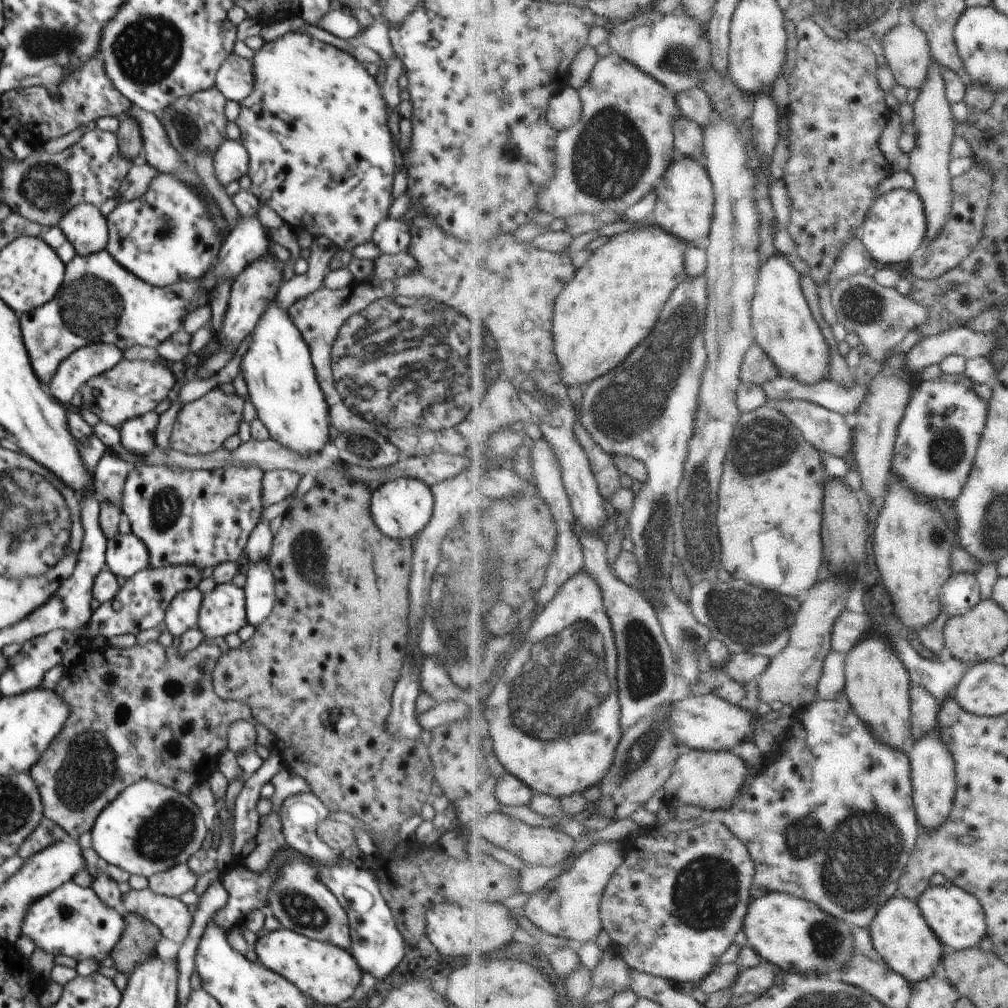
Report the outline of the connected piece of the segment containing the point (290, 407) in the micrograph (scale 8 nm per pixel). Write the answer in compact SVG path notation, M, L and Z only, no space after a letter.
M277 298L270 302L270 306L266 308L266 312L262 314L251 333L253 340L250 340L250 346L242 357L241 365L250 400L256 408L257 417L268 429L270 439L298 452L300 456L322 452L326 443L331 442L334 433L329 424L329 408L318 384L308 345L298 328L292 324L288 311L278 306Z

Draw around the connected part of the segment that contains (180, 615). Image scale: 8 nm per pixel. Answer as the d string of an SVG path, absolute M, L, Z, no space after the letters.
M198 587L179 592L167 606L164 622L172 636L182 636L184 632L198 624L198 613L203 594Z

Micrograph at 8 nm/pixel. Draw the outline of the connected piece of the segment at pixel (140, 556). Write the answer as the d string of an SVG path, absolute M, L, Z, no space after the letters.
M134 533L116 534L114 538L107 539L106 543L106 564L108 568L116 575L129 579L141 570L150 568L150 556L146 544L140 540Z

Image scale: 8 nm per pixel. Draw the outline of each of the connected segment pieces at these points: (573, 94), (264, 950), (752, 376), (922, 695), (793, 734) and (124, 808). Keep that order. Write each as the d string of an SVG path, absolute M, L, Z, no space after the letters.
M566 85L560 94L554 95L549 106L549 121L560 132L580 124L584 112L580 89Z
M284 927L258 937L254 949L262 966L290 980L302 994L322 1006L336 1006L351 998L362 979L362 970L351 952Z
M754 343L745 356L742 372L743 382L764 386L780 377L780 368L760 344Z
M913 686L911 696L913 697L914 739L920 740L924 734L937 728L937 712L940 710L940 704L933 693L924 687Z
M846 690L840 694L838 700L816 699L812 706L795 711L794 717L793 725L786 732L788 749L782 752L781 759L778 761L764 765L757 775L755 783L745 792L739 803L732 810L727 811L724 819L724 822L749 845L754 862L757 864L757 876L752 888L752 902L756 902L772 892L790 893L819 904L830 914L844 918L846 922L852 923L856 927L871 930L874 920L880 914L880 908L886 906L890 900L900 894L902 876L904 876L906 868L910 866L910 860L914 854L914 814L916 814L916 824L918 824L918 836L922 834L922 824L918 820L917 808L914 808L912 755L876 740L872 728L858 716Z
M140 779L118 794L96 818L90 838L92 848L108 864L150 878L187 860L200 850L206 838L200 809L189 796L160 783Z

